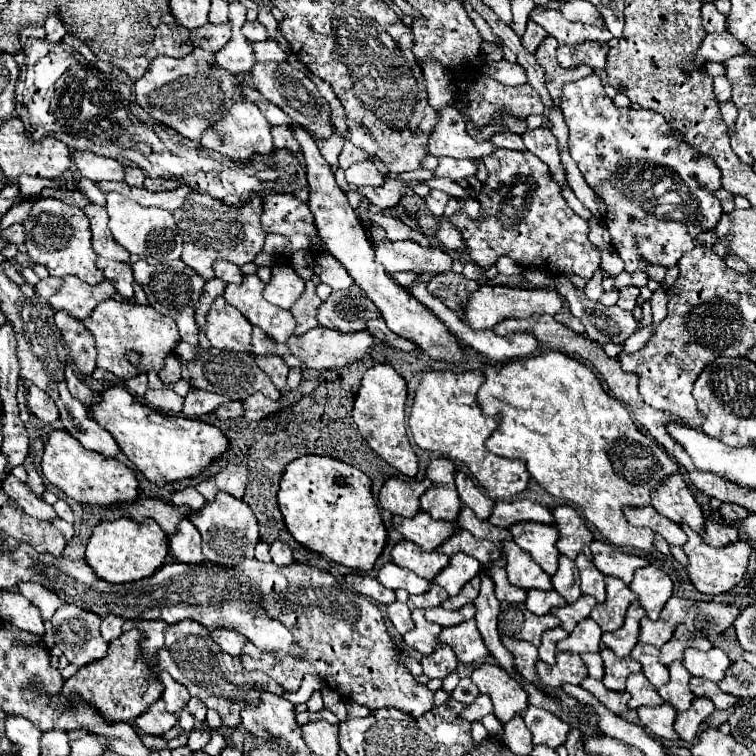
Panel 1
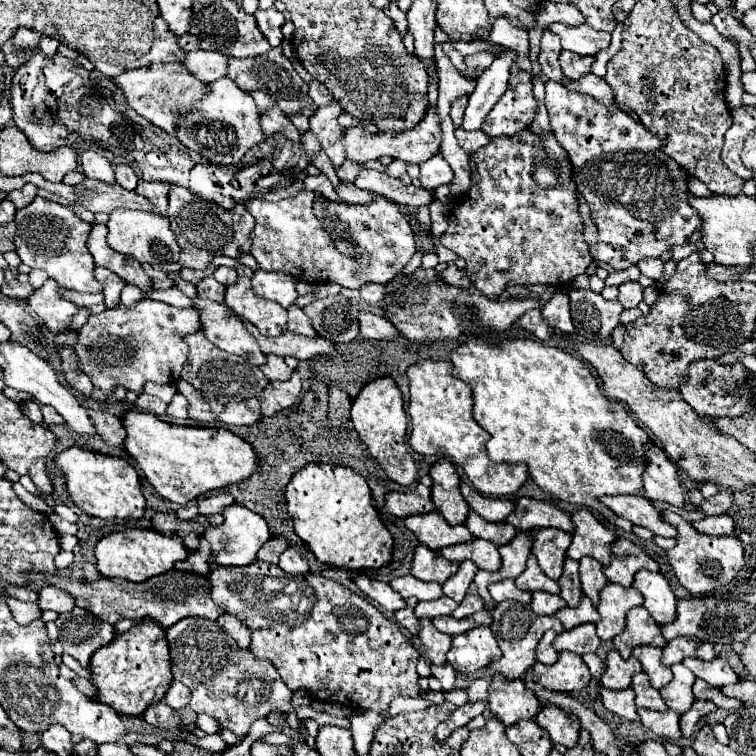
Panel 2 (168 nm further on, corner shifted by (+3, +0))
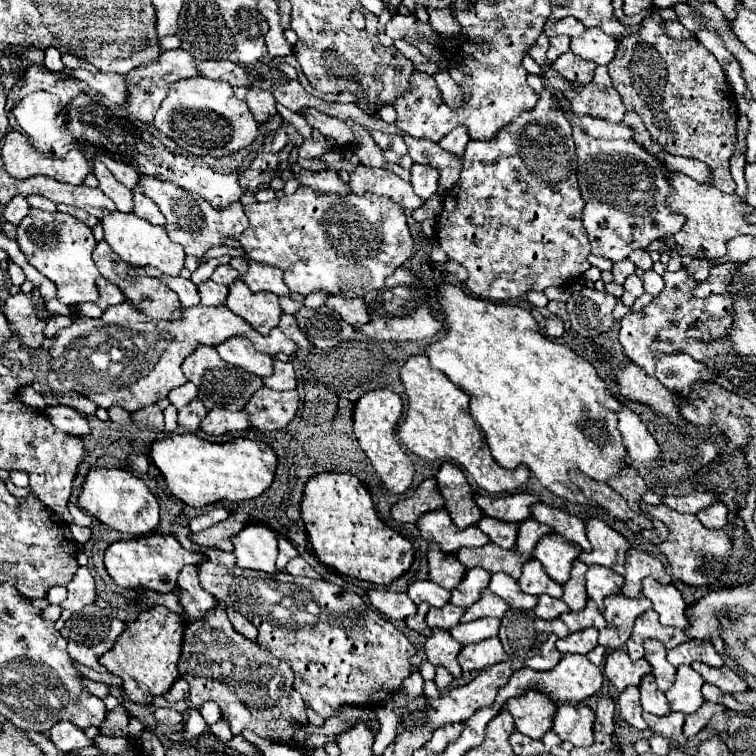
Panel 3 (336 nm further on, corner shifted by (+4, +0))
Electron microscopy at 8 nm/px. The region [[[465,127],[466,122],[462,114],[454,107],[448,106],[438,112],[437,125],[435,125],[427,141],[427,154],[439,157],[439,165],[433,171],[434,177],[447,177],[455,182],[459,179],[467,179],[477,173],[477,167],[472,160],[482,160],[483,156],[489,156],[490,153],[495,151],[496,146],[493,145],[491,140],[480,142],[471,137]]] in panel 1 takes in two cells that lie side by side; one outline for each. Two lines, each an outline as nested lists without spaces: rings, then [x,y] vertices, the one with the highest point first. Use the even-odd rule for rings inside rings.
[[[445,107],[438,112],[438,122],[427,141],[427,154],[453,159],[481,159],[495,151],[491,140],[480,142],[465,130],[466,122],[460,111]]]
[[[440,157],[438,162],[439,165],[433,171],[434,177],[447,177],[456,182],[459,179],[467,179],[477,173],[477,167],[470,159]]]

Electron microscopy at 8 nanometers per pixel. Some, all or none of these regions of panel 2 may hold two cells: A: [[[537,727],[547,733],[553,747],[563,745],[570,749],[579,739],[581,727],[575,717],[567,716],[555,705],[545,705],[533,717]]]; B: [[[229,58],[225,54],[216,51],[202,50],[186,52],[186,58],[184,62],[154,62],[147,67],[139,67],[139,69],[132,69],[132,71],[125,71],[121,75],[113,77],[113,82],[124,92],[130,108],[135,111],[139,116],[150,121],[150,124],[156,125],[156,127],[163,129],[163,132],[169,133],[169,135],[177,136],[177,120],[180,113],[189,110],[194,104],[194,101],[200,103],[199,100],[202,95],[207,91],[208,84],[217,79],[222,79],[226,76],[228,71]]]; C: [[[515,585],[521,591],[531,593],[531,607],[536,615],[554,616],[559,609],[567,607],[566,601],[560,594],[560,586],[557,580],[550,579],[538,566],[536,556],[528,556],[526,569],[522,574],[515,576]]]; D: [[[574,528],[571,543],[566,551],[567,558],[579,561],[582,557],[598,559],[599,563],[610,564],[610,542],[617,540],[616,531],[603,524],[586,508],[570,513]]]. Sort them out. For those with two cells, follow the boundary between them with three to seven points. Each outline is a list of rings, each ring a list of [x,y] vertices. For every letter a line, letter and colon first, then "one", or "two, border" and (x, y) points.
A: one
B: two, border (182, 63), (195, 76), (207, 84)
C: two, border (531, 594), (536, 590), (558, 594)
D: one

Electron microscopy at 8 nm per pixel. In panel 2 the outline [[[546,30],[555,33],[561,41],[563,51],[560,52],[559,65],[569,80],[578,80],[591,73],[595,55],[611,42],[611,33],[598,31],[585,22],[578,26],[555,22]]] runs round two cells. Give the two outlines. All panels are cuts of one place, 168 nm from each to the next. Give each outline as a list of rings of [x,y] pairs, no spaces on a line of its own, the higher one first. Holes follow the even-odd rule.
[[[555,22],[548,25],[546,30],[556,34],[561,41],[562,50],[571,51],[577,55],[595,56],[611,42],[611,33],[598,31],[585,22],[578,26]]]
[[[563,50],[560,52],[559,65],[565,77],[569,80],[578,80],[592,72],[595,59],[595,56],[577,55],[571,51]]]

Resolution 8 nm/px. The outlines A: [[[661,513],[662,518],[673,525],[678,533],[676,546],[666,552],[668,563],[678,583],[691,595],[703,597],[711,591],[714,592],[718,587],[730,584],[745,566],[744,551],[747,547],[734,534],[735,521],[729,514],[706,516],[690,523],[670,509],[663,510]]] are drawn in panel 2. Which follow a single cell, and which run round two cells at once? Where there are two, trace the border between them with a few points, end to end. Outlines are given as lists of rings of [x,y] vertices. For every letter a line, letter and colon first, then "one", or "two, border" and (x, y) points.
A: two, border (690, 524), (704, 534), (733, 534)

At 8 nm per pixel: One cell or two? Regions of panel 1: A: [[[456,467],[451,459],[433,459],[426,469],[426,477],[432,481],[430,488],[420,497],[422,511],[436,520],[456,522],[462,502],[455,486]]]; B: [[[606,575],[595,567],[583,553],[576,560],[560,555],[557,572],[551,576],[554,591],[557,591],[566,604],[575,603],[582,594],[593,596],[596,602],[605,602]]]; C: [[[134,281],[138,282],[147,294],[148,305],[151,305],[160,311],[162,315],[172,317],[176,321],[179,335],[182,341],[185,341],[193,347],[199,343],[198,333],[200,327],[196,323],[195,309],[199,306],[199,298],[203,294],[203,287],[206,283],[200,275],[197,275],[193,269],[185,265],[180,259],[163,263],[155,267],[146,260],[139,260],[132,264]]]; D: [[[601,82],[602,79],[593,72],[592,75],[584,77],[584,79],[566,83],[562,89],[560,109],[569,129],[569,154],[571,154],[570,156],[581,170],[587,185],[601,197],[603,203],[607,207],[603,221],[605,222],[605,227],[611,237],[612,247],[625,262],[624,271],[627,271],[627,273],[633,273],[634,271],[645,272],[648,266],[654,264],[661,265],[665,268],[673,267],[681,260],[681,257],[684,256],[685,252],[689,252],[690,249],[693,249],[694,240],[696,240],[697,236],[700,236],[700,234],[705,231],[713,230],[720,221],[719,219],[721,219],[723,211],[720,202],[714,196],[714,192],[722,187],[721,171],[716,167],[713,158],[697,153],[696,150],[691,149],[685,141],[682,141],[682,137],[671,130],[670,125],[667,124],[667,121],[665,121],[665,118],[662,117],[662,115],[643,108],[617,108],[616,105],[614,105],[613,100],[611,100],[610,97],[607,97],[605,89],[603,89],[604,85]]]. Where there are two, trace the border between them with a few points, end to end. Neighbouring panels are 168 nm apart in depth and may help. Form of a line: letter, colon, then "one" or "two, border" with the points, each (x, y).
A: one
B: two, border (576, 560), (579, 588), (582, 593)
C: one
D: one

